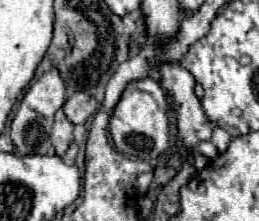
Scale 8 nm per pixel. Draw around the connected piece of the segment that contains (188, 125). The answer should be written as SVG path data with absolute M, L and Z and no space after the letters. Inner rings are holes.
M157 63L157 71L161 75L161 87L173 99L173 115L177 119L179 135L189 151L193 151L197 143L211 139L213 133L213 127L201 109L201 101L193 93L195 79L179 63Z

